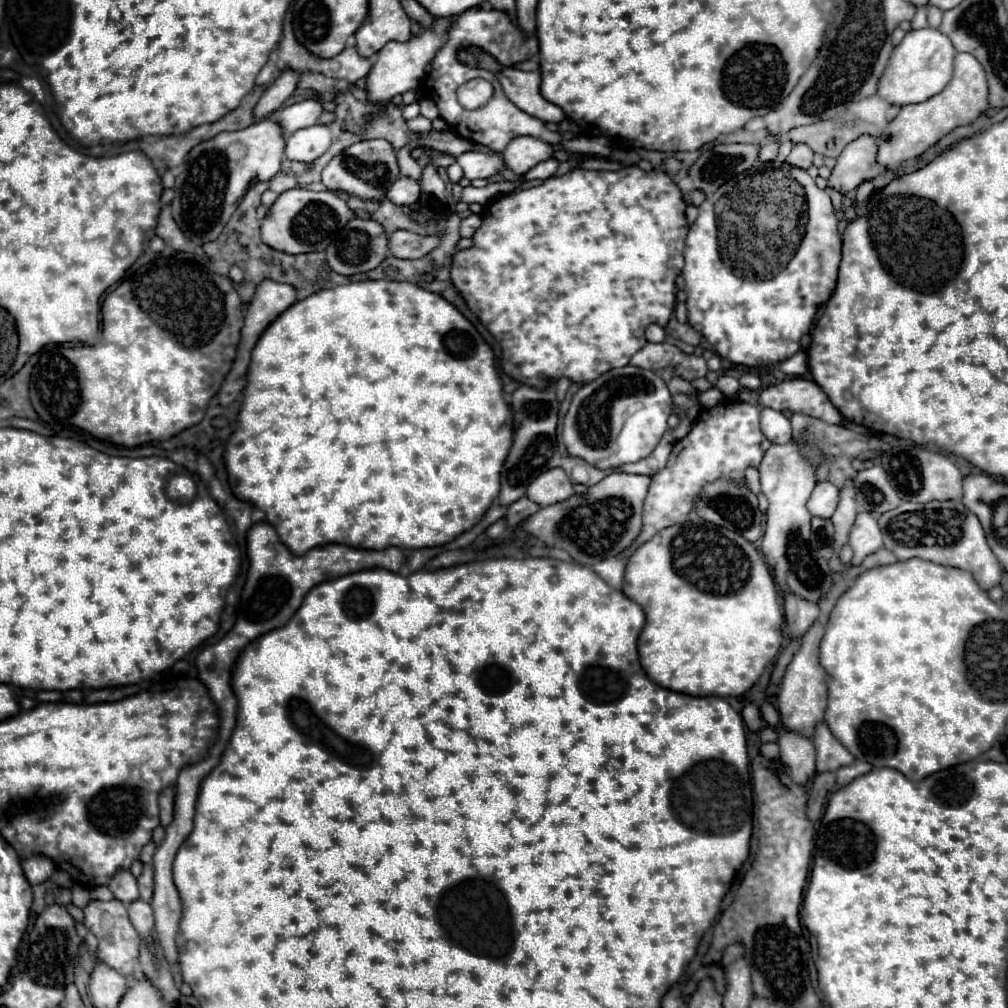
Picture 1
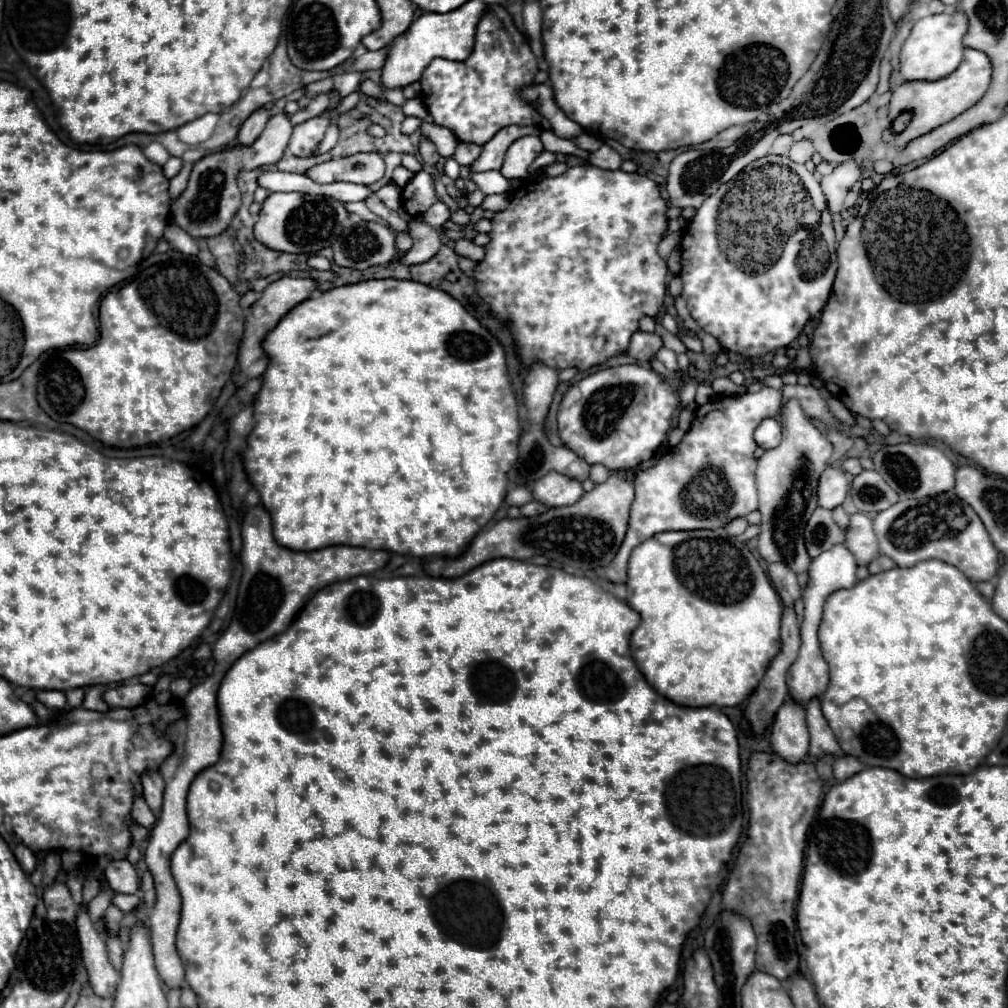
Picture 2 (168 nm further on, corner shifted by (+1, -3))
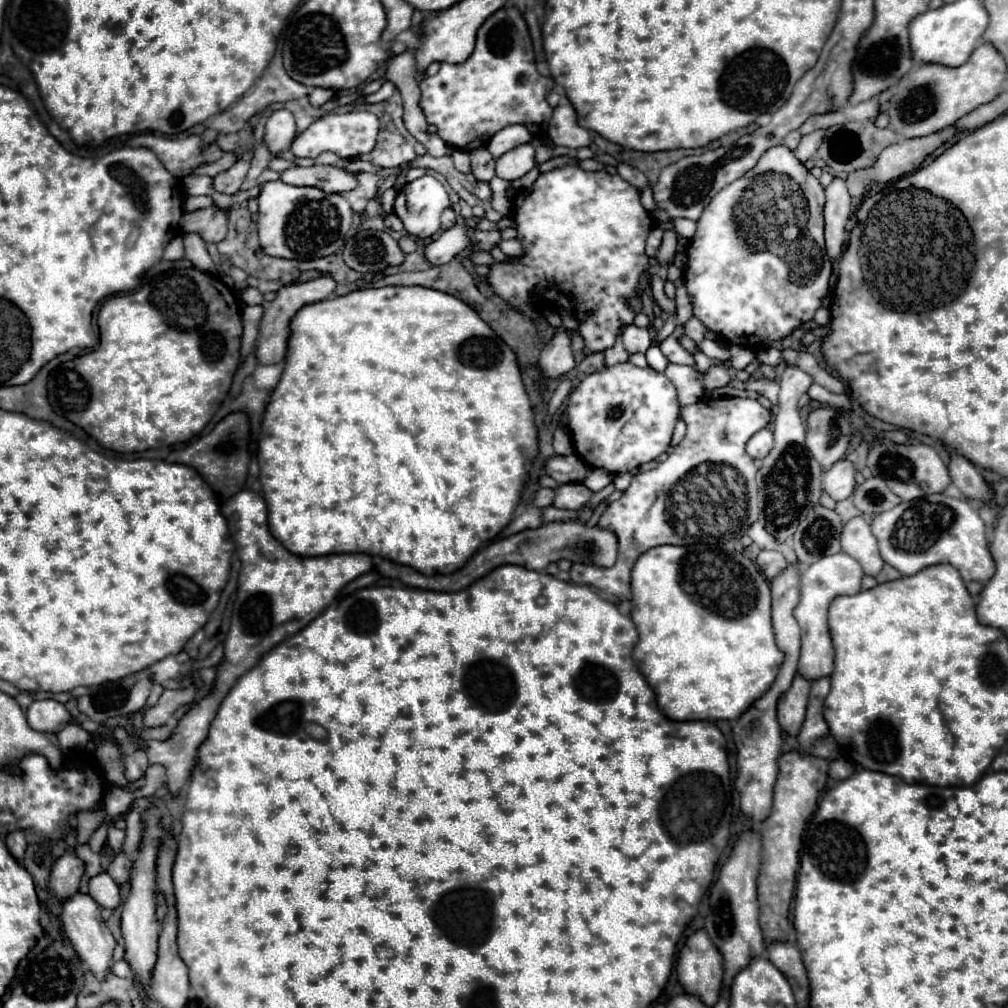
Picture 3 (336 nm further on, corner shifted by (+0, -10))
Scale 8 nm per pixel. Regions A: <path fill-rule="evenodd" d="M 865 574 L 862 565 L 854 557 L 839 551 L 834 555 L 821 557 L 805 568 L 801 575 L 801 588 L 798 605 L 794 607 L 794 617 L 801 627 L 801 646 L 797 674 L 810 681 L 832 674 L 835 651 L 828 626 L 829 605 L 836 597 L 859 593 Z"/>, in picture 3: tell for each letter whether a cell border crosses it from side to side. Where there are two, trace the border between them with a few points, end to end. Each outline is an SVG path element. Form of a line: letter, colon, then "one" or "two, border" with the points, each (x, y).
A: one

